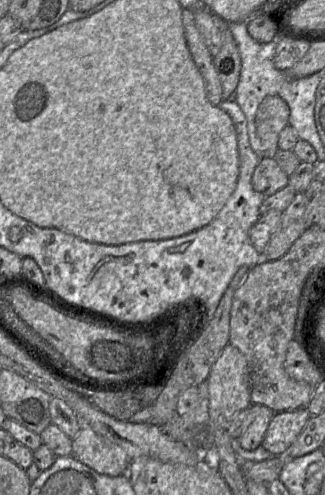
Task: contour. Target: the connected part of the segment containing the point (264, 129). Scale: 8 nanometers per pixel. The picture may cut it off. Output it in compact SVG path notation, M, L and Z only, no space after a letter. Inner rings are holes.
M268 96L257 109L256 130L261 140L261 158L274 158L281 131L289 125L289 107L279 96Z

